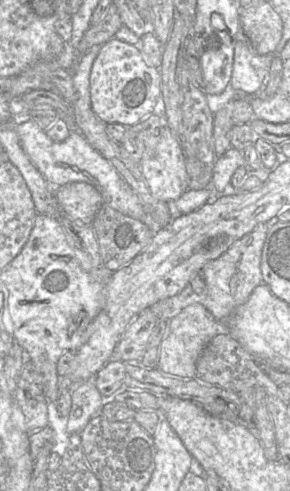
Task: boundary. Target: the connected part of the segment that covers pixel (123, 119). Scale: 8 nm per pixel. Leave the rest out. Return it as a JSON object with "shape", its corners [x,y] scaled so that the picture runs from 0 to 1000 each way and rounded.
{"shape":[[[390,75],[348,92],[321,124],[307,179],[310,216],[331,236],[366,251],[414,251],[441,259],[524,232],[555,196],[555,153],[548,138],[503,128],[483,100]]]}

